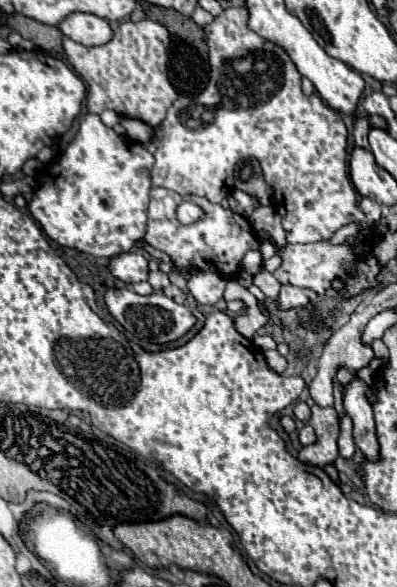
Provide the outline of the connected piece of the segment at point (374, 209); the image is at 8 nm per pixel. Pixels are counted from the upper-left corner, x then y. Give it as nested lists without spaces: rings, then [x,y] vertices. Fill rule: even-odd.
[[[363,198],[363,200],[359,202],[359,208],[363,210],[367,222],[377,222],[377,220],[381,218],[381,204],[377,204],[377,202],[371,200],[371,198]]]

